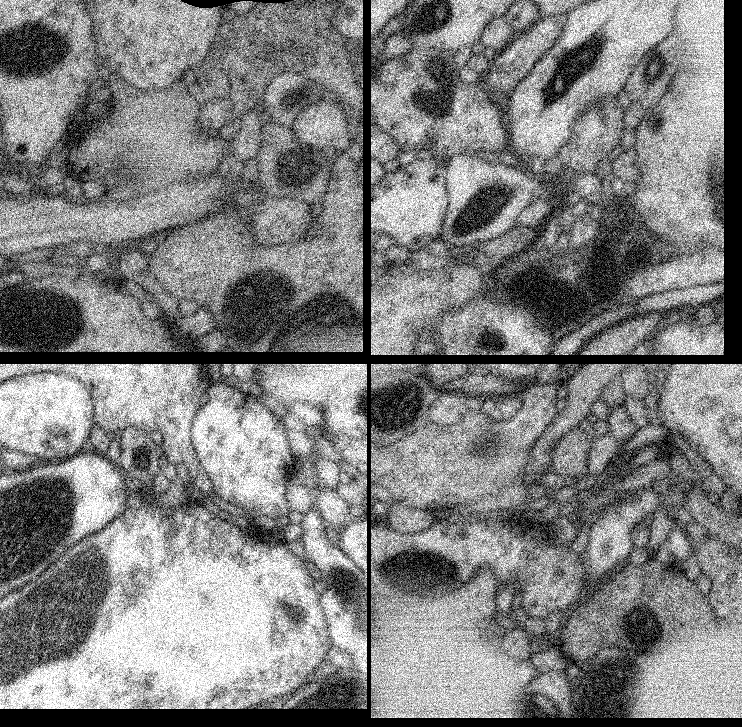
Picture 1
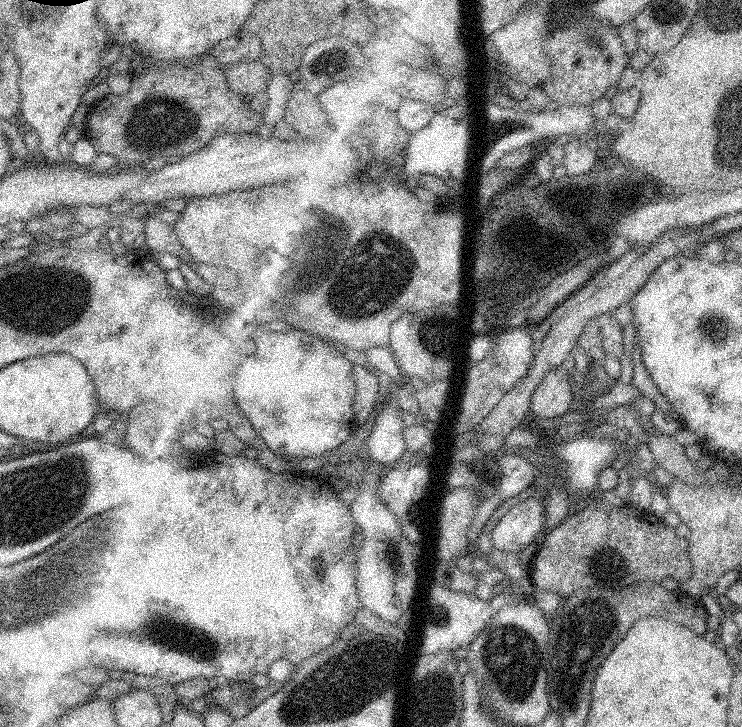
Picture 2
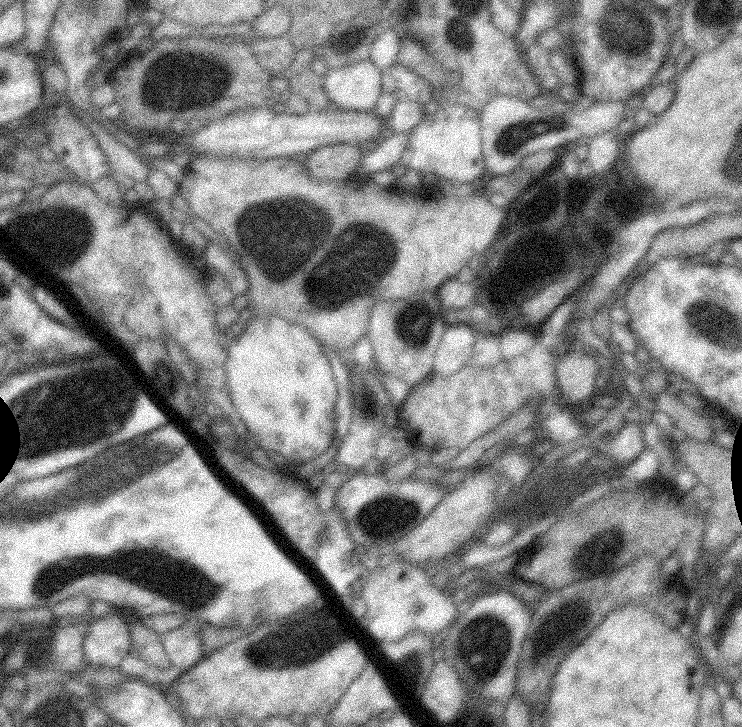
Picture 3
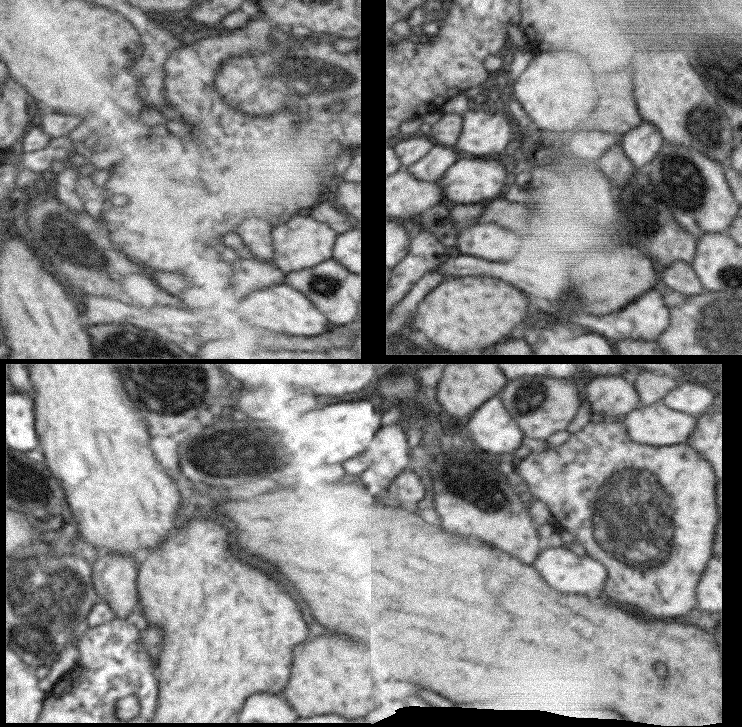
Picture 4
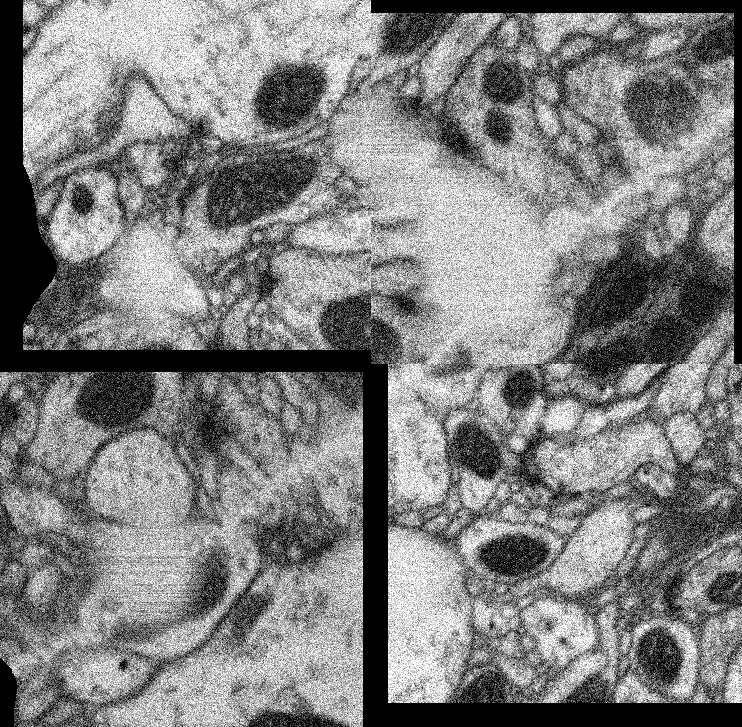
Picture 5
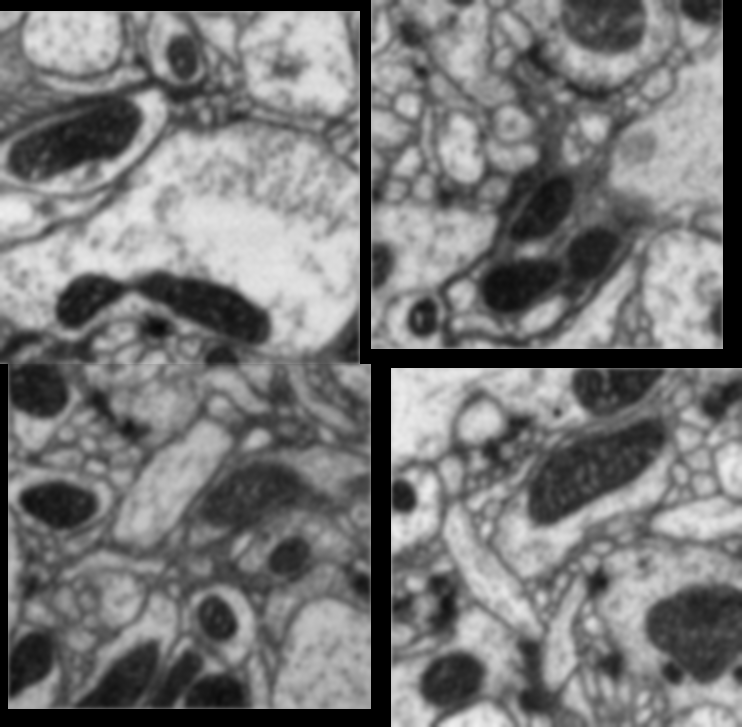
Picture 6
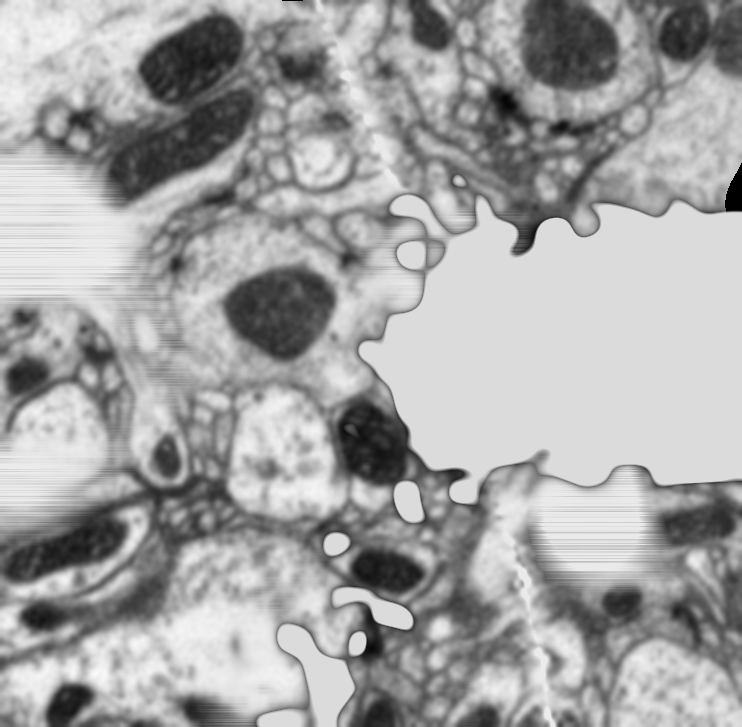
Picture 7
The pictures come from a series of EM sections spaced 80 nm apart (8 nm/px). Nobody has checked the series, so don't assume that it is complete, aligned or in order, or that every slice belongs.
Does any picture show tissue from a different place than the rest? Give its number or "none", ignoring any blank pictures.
4

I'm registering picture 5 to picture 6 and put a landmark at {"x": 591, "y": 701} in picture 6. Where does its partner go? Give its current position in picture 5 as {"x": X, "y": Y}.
{"x": 246, "y": 422}

